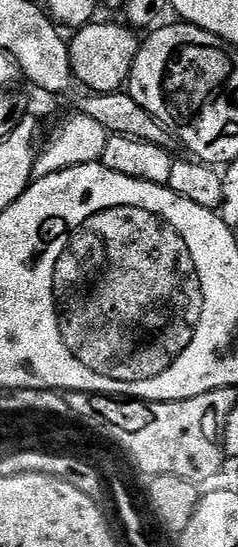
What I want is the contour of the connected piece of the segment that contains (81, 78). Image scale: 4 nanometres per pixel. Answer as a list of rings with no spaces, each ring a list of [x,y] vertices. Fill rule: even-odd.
[[[122,22],[98,23],[85,24],[69,37],[68,47],[74,78],[79,85],[87,84],[90,92],[121,92],[127,87],[130,71],[136,62],[140,36],[135,29]]]

